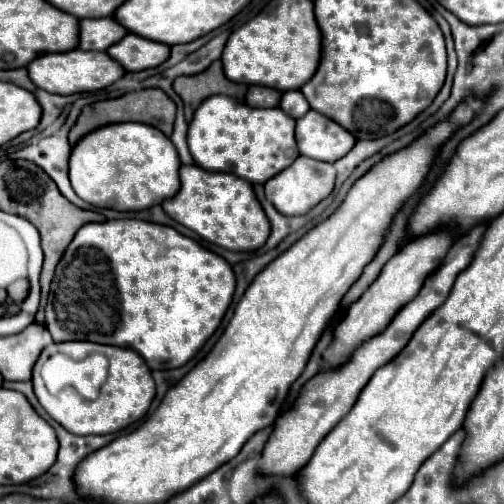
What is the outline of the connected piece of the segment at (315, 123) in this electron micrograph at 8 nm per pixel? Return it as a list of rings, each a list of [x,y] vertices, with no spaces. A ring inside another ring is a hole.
[[[310,110],[296,120],[296,144],[302,156],[336,162],[354,148],[356,140],[334,120]]]

